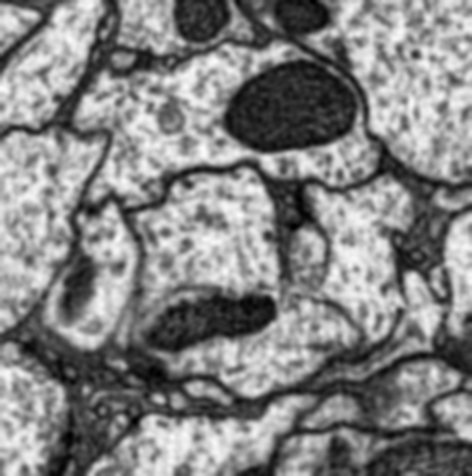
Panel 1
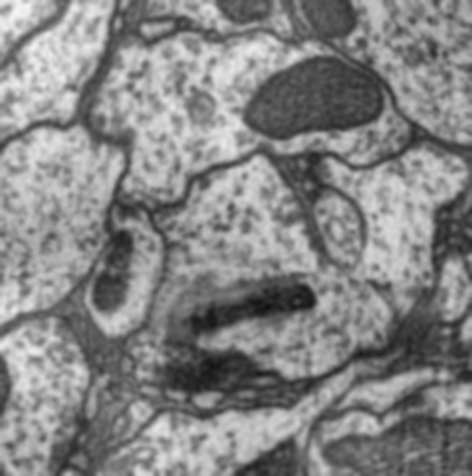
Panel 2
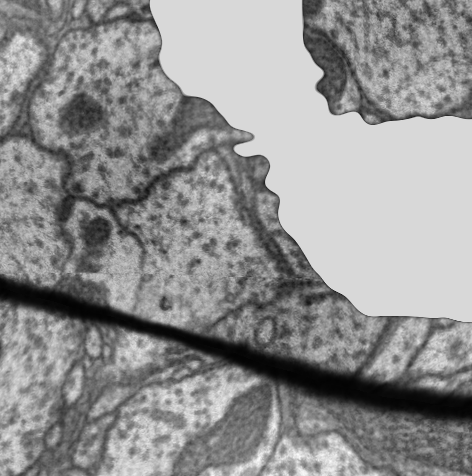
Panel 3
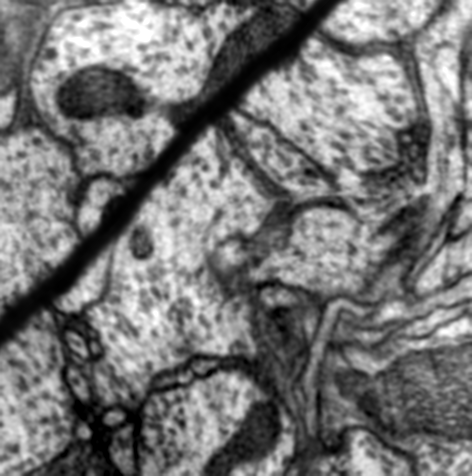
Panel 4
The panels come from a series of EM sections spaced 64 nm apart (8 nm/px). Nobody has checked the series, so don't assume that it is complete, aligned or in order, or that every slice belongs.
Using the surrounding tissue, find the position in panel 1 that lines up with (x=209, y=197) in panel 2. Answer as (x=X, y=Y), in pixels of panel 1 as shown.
(x=191, y=199)

